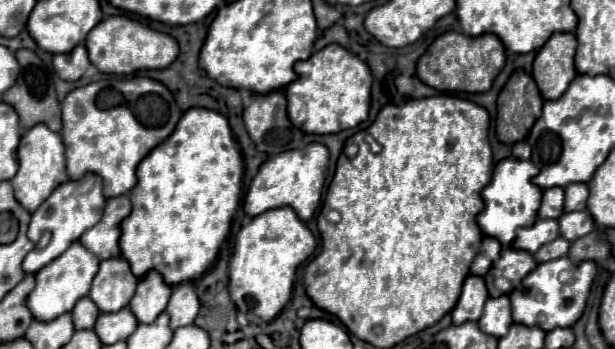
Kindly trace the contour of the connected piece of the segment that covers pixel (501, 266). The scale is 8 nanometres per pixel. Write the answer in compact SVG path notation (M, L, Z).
M514 247L502 249L490 273L486 273L484 277L490 297L500 297L518 289L522 279L534 269L536 269L536 261L530 253L522 249L514 249Z

